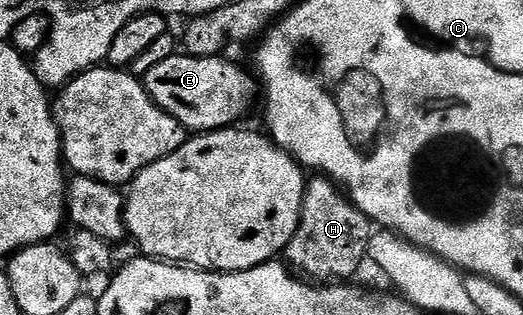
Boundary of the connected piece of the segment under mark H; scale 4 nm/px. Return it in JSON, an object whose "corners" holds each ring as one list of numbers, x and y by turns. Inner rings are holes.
{"corners":[[318,175,316,179,305,185,301,222,283,256,290,269,306,272,301,274,314,281,345,282,360,270,361,263,366,263,375,225,329,177]]}

